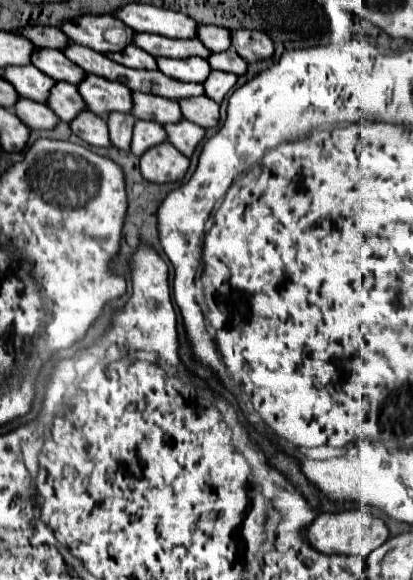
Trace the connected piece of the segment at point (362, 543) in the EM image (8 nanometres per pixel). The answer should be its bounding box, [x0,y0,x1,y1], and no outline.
[304,508,390,558]

